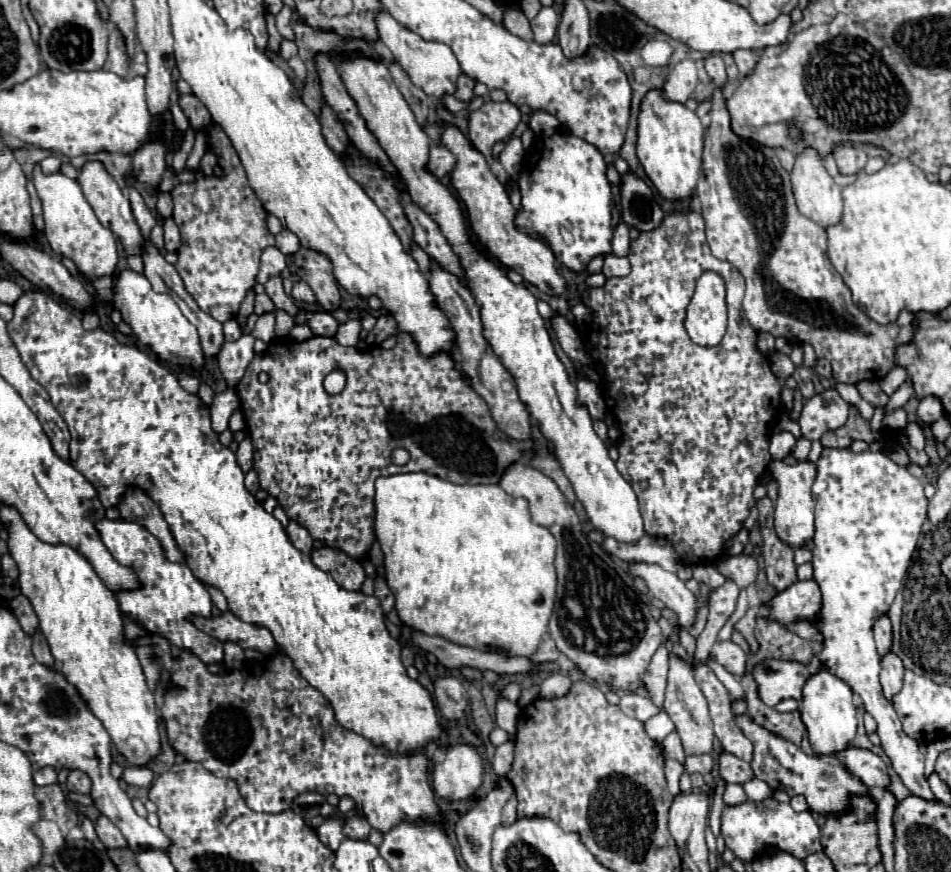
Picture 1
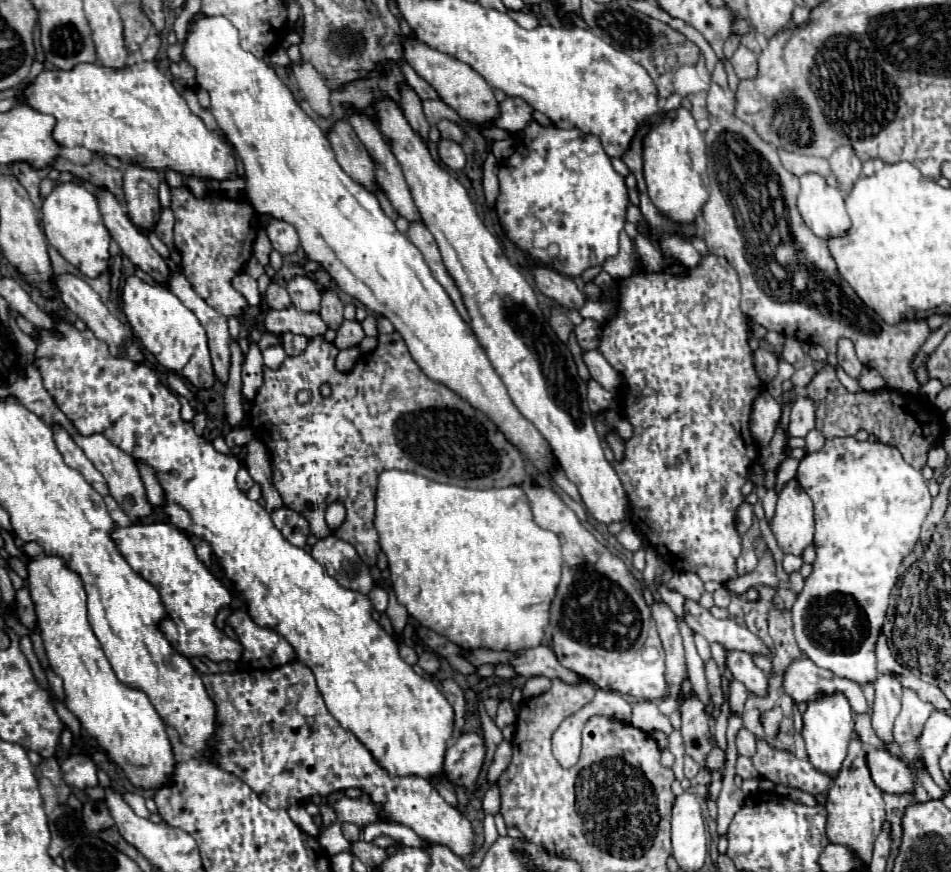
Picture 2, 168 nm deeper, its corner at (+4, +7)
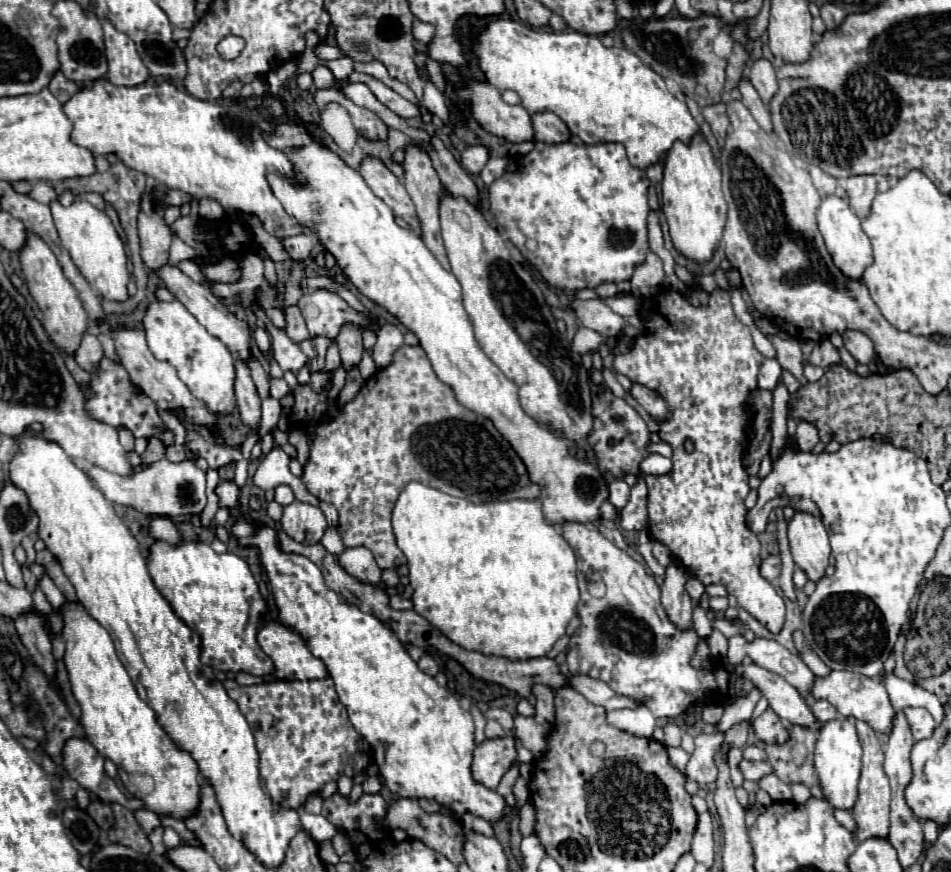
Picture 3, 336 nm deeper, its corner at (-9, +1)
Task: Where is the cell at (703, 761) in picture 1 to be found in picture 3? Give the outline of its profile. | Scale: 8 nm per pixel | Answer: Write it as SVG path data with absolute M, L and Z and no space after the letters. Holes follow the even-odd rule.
M744 760L740 764L740 768L742 768L744 778L746 780L754 780L754 782L758 782L762 776L774 772L774 768L768 762L748 762L748 760Z

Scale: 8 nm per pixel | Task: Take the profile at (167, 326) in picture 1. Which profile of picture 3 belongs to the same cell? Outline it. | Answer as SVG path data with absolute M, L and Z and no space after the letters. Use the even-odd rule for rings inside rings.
M152 302L144 316L148 348L158 360L170 362L178 370L178 378L202 400L214 414L230 414L236 408L234 400L234 358L230 350L184 308L182 302Z

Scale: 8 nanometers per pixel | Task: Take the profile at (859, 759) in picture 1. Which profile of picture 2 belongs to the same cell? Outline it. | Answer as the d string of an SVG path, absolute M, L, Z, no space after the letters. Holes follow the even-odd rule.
M869 750L867 766L877 788L889 794L913 792L911 766L899 758L893 758L887 750Z

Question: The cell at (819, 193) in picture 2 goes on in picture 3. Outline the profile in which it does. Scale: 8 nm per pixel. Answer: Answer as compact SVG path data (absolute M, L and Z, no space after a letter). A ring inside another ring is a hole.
M828 196L822 200L820 208L818 208L818 226L820 232L824 236L826 248L836 264L836 268L850 280L860 280L862 272L874 262L872 256L872 246L868 236L864 234L862 226L860 226L860 218L850 210L848 200L846 198L836 198L836 196Z

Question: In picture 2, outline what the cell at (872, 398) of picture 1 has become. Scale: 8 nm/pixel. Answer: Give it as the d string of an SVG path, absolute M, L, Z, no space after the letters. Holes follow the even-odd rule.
M839 340L839 348L837 348L837 360L839 360L839 366L855 380L859 380L861 376L861 370L863 370L863 364L857 360L855 356L855 350L853 350L853 342L851 340Z

